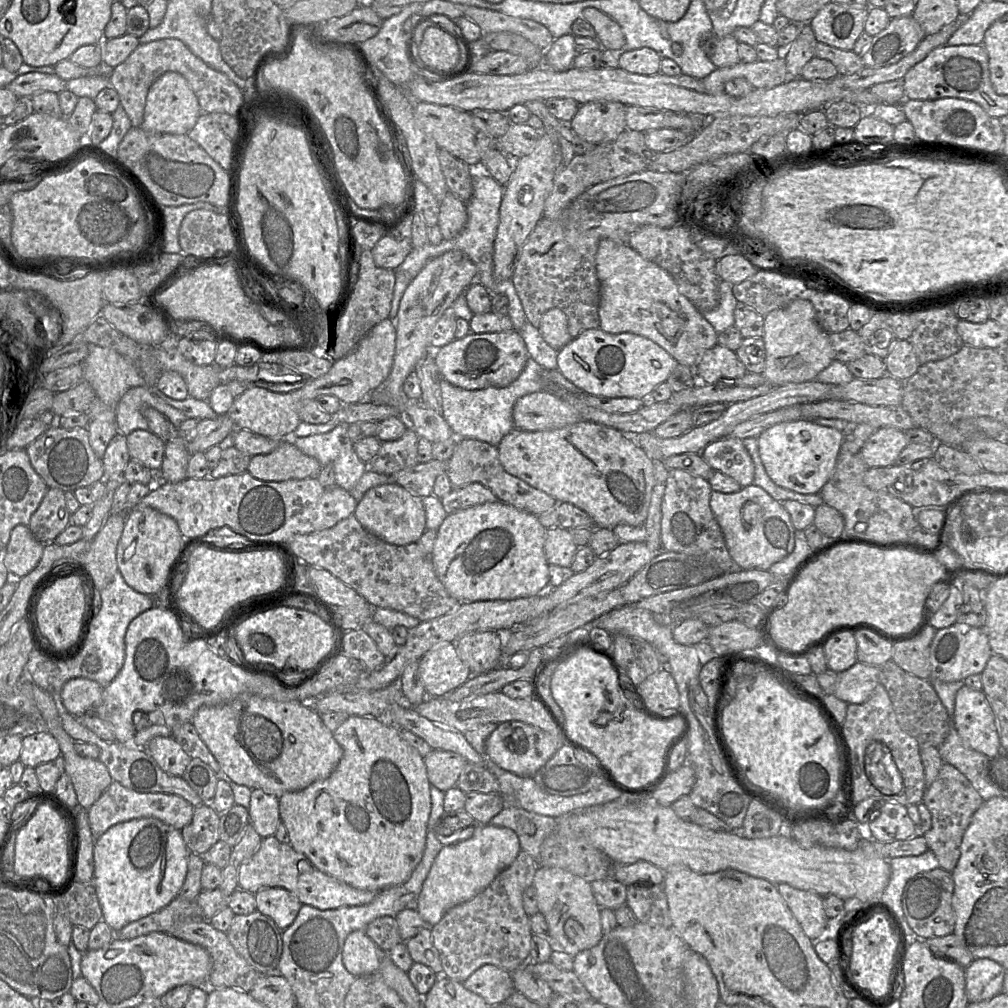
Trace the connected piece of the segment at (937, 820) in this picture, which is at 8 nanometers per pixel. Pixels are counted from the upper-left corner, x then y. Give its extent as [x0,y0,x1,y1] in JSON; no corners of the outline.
[922,763,984,872]

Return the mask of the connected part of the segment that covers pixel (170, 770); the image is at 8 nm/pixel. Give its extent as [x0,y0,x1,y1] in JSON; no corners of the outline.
[146,736,192,777]

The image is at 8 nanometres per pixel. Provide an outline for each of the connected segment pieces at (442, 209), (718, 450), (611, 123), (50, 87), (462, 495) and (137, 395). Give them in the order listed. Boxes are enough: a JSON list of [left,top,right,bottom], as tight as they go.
[[438,191,467,239],[701,435,754,487],[570,101,626,143],[6,72,66,97],[441,483,498,514],[116,387,188,436]]

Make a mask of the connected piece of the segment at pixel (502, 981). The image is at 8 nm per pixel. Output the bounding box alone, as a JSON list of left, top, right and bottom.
[463,964,516,1007]

